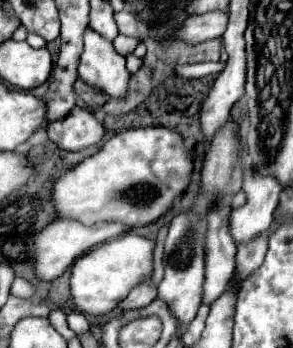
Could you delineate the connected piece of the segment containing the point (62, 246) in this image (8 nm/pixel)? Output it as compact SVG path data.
M63 218L63 220L55 220L51 222L41 234L35 236L35 272L41 280L55 280L59 278L79 256L83 256L85 252L89 252L89 248L97 246L97 244L103 244L111 238L117 238L121 236L123 232L127 232L129 228L123 226L121 222L95 222L91 226L87 224L81 224L79 220L69 220L69 218Z

